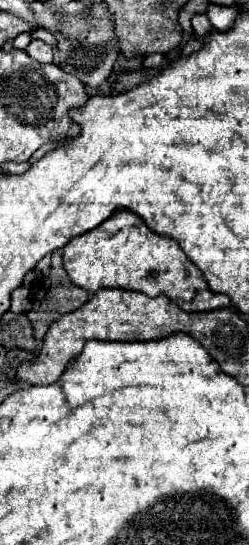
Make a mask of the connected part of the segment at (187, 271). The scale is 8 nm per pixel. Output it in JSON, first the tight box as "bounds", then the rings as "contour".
{"bounds":[62,211,230,311],"contour":[[[118,211],[100,227],[70,239],[62,251],[64,269],[70,281],[90,293],[96,293],[98,289],[126,289],[140,291],[150,297],[166,295],[184,311],[230,307],[230,299],[226,295],[218,295],[208,289],[202,273],[188,261],[188,257],[184,257],[184,251],[174,239],[150,231],[146,223],[130,211]]]}

